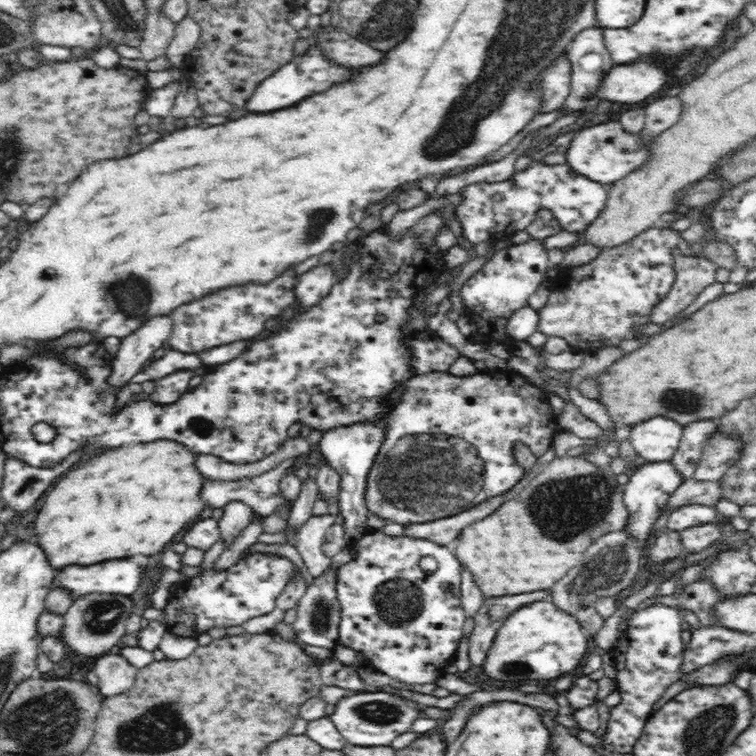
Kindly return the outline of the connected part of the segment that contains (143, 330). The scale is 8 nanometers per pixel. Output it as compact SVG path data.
M169 314L156 315L132 334L121 338L112 360L112 384L117 386L118 390L128 385L138 372L146 368L152 361L152 354L169 340L172 329L173 320Z

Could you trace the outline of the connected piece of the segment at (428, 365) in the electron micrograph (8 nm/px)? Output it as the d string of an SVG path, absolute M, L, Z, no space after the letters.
M430 328L411 332L404 337L403 346L408 356L408 380L434 372L449 373L450 366L461 356L456 347Z

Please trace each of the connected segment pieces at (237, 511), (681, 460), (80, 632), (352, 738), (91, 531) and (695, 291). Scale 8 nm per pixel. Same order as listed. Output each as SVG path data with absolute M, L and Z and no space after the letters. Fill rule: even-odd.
M233 501L223 507L224 515L218 521L220 538L226 544L226 548L231 542L250 524L252 515L255 514L252 508L244 502Z
M698 420L696 423L686 424L683 427L683 436L680 447L674 453L671 463L681 474L683 480L694 476L694 470L700 462L702 449L708 438L717 432L718 420Z
M86 594L78 598L63 614L64 626L60 638L78 654L91 657L104 655L122 640L128 617L132 613L131 597L121 594Z
M354 691L342 698L335 711L329 716L348 744L354 746L390 746L394 738L410 732L416 718L424 718L420 708L414 708L412 701L388 691Z
M158 440L154 444L130 444L130 448L112 448L108 454L96 456L78 470L68 472L52 488L38 512L38 518L33 521L33 538L44 550L52 568L72 564L92 566L104 560L128 558L136 554L158 554L164 548L164 542L172 542L172 536L182 532L204 508L202 500L198 500L202 474L196 472L194 460L195 453L186 452L182 444L170 444L170 440Z
M675 252L674 268L677 271L677 279L664 300L657 304L653 311L653 321L656 324L664 324L667 320L676 318L682 310L688 308L698 294L710 284L716 282L716 270L719 266L704 257L684 256Z

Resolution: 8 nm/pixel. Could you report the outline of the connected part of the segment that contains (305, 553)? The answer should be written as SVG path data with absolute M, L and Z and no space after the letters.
M336 515L312 516L298 530L296 549L302 556L308 572L313 577L322 576L328 570L331 558L321 549L325 532L334 524Z

